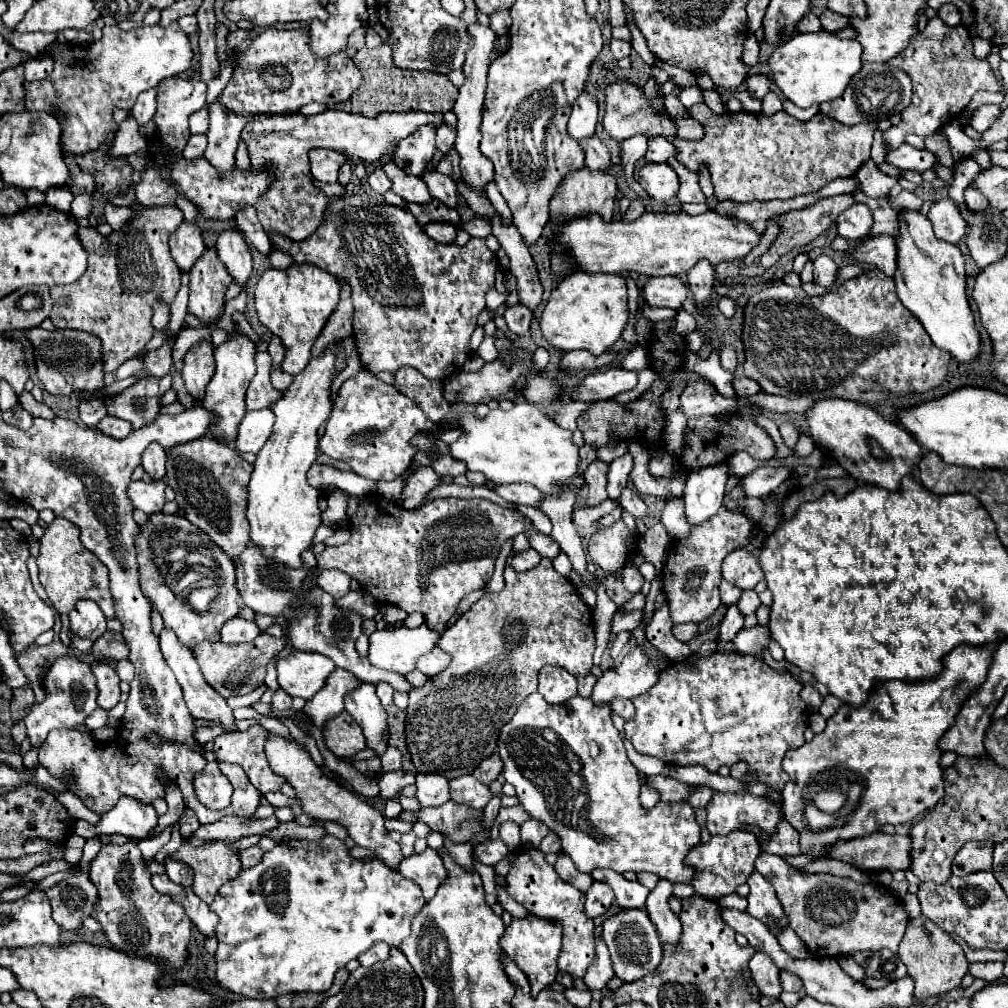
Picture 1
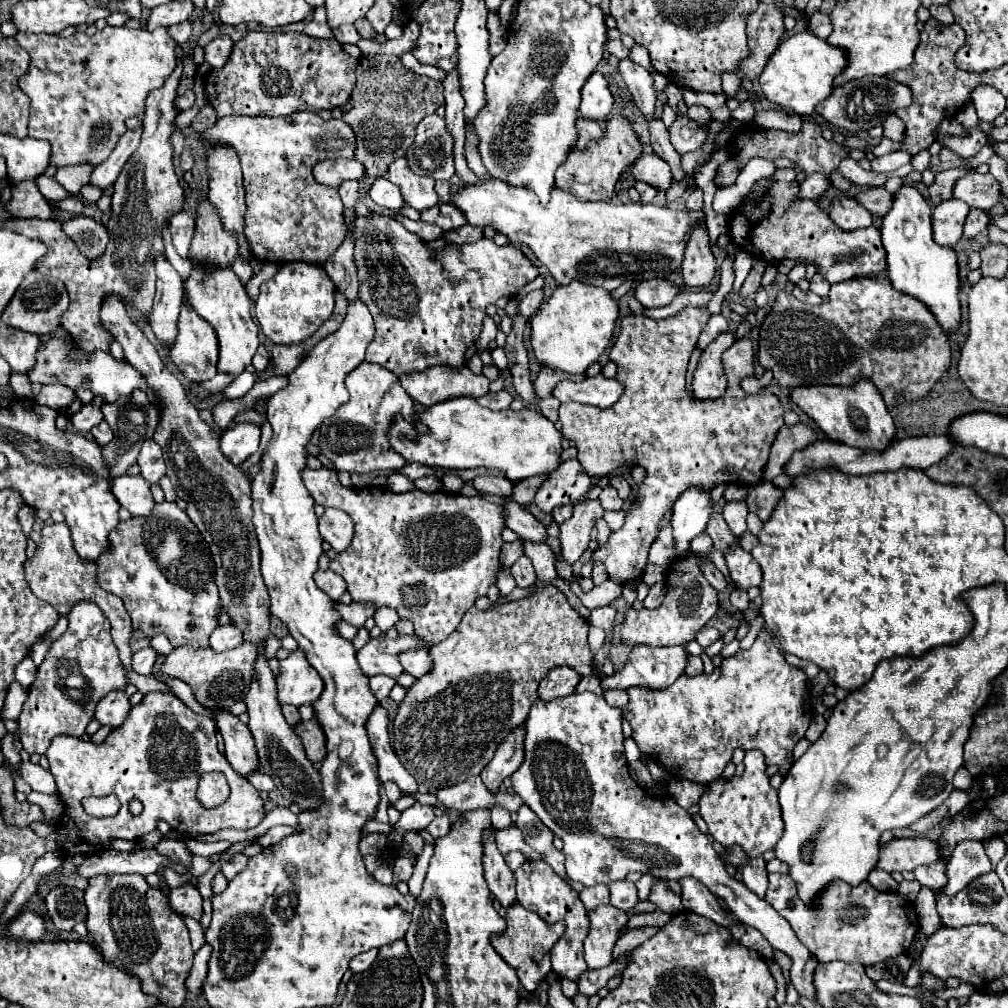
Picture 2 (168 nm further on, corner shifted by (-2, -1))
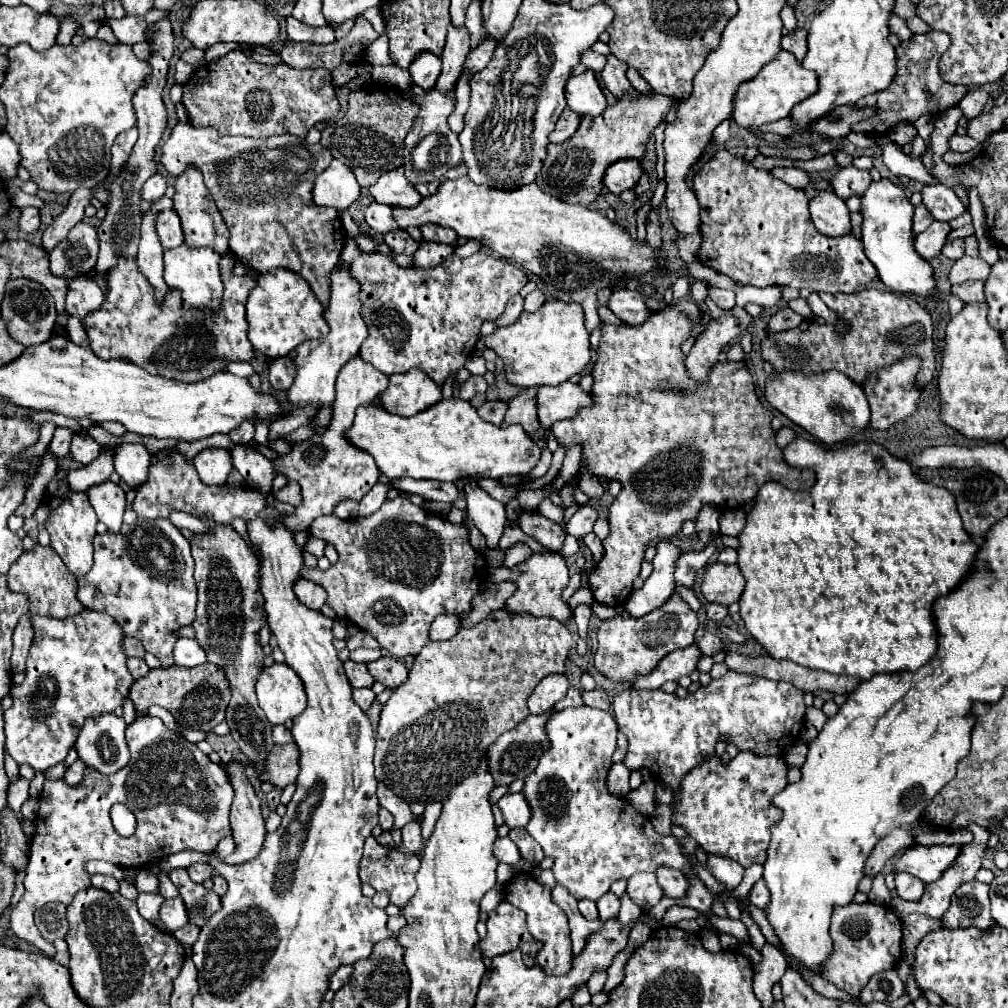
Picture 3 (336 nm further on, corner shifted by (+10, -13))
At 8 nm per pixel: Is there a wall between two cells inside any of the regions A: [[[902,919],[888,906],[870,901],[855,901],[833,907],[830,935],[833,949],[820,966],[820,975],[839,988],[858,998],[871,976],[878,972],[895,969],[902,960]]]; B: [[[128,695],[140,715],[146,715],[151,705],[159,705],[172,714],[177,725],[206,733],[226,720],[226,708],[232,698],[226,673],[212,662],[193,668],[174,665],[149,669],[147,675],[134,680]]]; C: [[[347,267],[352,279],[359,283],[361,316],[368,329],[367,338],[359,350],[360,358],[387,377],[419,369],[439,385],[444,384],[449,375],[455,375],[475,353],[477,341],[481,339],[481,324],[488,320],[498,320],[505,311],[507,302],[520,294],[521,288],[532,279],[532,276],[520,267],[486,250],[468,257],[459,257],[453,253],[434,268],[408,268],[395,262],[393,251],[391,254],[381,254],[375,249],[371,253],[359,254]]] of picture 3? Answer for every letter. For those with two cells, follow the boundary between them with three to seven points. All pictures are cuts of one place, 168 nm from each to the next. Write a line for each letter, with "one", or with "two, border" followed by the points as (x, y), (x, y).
A: one
B: one
C: one

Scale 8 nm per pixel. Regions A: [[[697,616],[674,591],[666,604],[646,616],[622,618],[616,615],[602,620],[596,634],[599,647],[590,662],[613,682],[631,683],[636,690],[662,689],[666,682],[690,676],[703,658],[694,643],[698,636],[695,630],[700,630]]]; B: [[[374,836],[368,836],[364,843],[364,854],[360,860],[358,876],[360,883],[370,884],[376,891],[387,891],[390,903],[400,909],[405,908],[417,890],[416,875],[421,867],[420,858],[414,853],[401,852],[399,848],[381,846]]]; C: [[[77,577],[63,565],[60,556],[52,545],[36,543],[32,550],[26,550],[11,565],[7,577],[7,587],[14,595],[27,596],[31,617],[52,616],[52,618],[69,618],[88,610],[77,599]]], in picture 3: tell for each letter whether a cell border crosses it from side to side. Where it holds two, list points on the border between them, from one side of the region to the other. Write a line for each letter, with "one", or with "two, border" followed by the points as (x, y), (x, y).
A: two, border (694, 643), (689, 646), (678, 647), (667, 653), (650, 671), (639, 673), (631, 683)
B: one
C: one

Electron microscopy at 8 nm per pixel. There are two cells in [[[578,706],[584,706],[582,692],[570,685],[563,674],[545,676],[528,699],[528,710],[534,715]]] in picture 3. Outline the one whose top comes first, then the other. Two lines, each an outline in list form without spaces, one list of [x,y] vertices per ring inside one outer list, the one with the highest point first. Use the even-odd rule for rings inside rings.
[[[563,674],[545,676],[533,689],[528,699],[528,710],[531,714],[541,715],[554,711],[555,704],[567,695],[568,678]]]
[[[570,685],[567,695],[565,695],[562,700],[559,700],[558,704],[555,704],[554,711],[578,706],[584,706],[582,692],[580,689],[577,690],[577,688],[574,688],[573,685]]]

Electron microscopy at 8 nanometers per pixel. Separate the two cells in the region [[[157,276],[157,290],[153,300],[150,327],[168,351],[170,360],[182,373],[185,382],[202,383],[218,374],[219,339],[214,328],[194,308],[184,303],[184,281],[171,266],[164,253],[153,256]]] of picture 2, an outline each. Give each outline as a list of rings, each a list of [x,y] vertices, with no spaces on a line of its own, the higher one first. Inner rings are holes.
[[[164,253],[153,256],[157,290],[153,300],[150,327],[166,350],[177,337],[179,313],[184,304],[184,281]]]
[[[188,303],[182,304],[177,326],[177,337],[167,351],[170,360],[180,370],[185,382],[202,383],[204,380],[215,377],[218,374],[219,339],[214,328],[207,323],[207,320],[199,317]]]

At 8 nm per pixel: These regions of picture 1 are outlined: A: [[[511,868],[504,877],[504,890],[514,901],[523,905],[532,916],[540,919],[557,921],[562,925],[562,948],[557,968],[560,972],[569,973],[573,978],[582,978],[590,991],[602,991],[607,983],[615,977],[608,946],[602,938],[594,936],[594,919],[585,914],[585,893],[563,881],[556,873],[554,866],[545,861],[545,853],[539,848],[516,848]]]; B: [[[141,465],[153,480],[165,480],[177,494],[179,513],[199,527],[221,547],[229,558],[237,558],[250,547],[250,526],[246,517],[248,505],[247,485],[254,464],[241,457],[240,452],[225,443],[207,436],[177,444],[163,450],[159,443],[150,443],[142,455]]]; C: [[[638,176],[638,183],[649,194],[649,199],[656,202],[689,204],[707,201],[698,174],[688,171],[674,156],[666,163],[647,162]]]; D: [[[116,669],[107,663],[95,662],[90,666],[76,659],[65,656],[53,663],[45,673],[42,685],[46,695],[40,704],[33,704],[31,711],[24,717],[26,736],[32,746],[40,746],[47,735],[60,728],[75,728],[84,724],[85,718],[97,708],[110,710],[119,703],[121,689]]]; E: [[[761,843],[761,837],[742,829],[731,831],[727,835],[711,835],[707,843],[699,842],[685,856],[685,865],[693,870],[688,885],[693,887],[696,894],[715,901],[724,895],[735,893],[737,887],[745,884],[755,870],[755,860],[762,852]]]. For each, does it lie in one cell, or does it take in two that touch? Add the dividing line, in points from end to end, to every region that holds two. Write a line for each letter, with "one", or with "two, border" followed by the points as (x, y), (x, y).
A: two, border (596, 938), (593, 941), (593, 960), (582, 977)
B: two, border (166, 450), (165, 465), (165, 479)
C: two, border (666, 163), (677, 175), (679, 182), (675, 200)
D: two, border (92, 666), (91, 673), (97, 689), (96, 703), (98, 707)
E: one

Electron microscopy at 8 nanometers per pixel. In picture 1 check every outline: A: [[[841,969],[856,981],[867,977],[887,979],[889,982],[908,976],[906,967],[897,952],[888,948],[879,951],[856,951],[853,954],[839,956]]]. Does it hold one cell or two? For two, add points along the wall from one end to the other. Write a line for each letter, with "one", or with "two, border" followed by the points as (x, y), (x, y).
A: two, border (850, 954), (862, 968), (866, 977)

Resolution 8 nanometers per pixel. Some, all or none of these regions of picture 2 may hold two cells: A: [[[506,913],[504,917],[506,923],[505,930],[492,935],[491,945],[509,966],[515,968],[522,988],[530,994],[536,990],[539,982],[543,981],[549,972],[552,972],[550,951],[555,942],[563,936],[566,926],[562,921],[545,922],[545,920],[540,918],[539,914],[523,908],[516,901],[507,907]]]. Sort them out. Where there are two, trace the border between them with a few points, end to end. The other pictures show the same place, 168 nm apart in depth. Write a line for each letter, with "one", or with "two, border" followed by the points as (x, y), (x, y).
A: one

